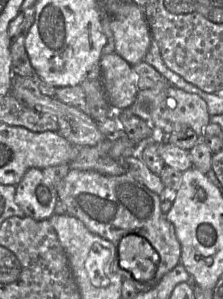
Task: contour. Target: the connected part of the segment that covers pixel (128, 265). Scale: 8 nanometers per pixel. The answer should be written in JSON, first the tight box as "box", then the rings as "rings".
{"box":[116,235,160,281],"rings":[[[125,235],[119,241],[116,252],[118,265],[129,271],[138,281],[148,281],[154,277],[160,257],[144,237]]]}

